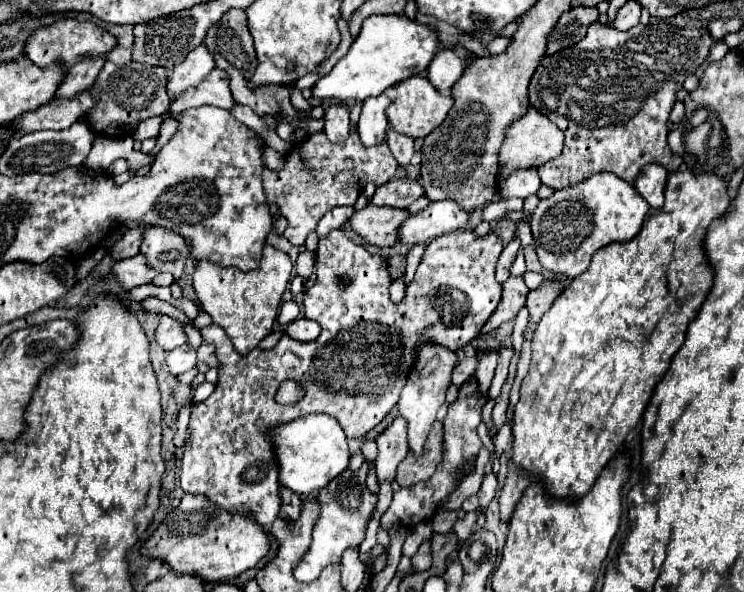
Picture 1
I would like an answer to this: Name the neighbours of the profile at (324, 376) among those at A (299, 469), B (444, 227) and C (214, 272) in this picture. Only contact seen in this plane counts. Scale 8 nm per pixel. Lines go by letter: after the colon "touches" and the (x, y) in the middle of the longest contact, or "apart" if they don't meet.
A: touches (291, 420)
B: touches (445, 234)
C: touches (231, 342)

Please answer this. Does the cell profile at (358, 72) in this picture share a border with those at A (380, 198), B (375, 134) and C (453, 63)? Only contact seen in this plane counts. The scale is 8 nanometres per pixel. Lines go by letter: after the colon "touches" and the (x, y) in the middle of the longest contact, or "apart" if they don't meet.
A: apart
B: touches (376, 95)
C: touches (431, 62)

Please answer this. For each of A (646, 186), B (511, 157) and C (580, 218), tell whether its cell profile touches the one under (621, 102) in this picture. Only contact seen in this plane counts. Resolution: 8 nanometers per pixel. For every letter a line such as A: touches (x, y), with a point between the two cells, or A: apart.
A: touches (650, 163)
B: touches (557, 127)
C: touches (592, 175)

